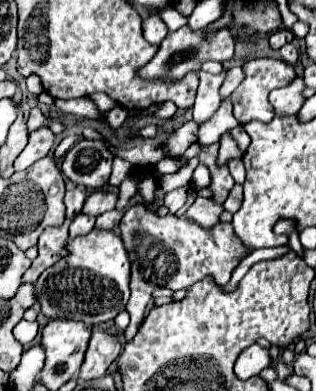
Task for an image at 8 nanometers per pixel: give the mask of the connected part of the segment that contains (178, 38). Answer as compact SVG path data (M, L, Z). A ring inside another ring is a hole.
M188 25L174 31L174 33L168 33L166 39L162 41L160 45L160 51L156 53L156 57L144 65L140 69L140 75L144 79L158 79L158 77L164 77L164 79L182 79L186 73L190 71L198 71L200 65L204 61L228 61L232 59L234 55L234 37L230 33L228 27L222 27L222 29L198 29L198 31L192 31Z

